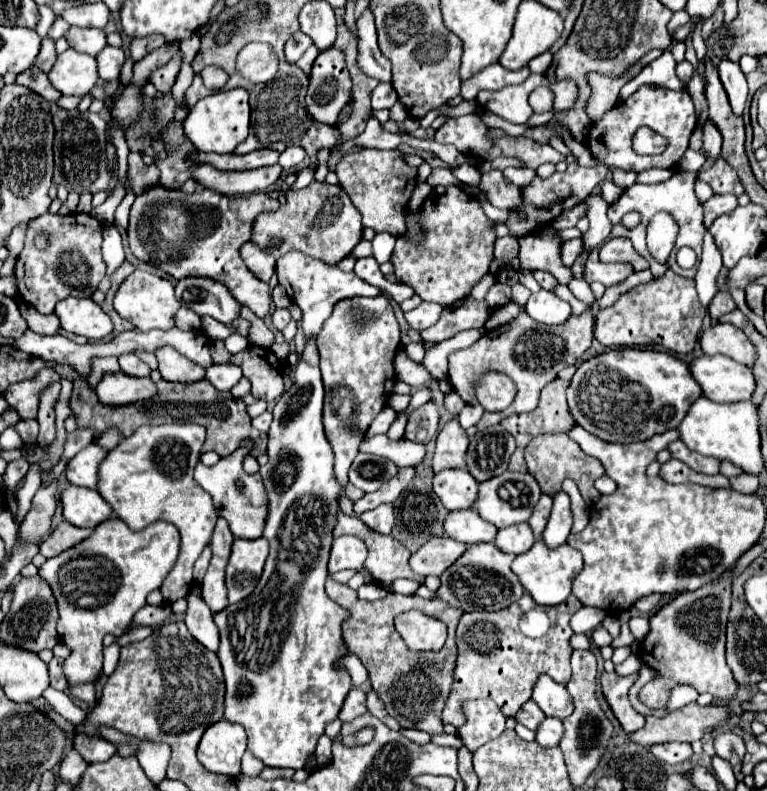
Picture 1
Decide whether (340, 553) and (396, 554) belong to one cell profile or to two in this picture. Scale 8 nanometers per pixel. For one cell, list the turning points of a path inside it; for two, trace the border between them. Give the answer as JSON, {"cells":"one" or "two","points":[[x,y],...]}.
{"cells":"two","points":[[334,537],[353,535],[358,536],[361,540],[363,540],[368,550],[365,563],[363,564],[363,569]]}

